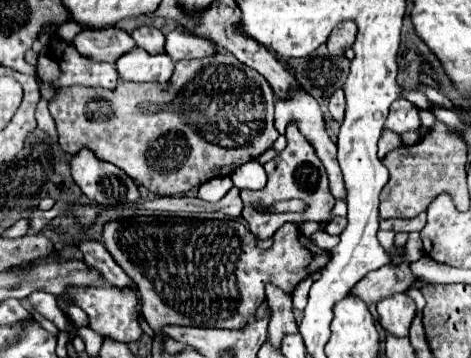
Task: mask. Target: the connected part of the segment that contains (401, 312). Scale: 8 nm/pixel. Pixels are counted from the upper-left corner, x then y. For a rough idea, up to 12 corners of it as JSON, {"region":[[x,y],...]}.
{"region":[[406,293],[380,301],[380,325],[406,337],[416,303]]}

